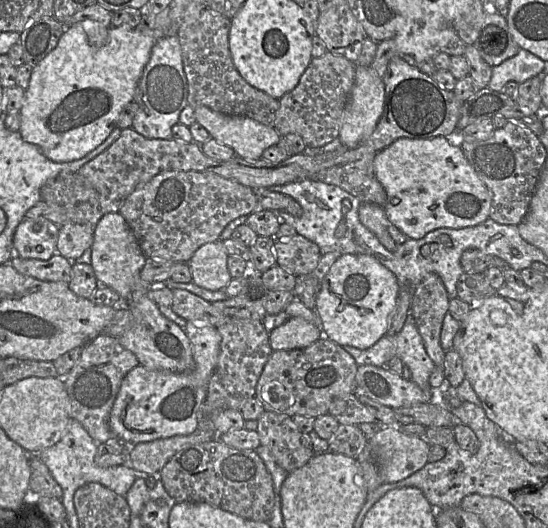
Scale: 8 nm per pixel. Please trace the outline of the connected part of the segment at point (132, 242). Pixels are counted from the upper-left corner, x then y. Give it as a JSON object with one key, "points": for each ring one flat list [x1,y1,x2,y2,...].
{"points":[[107,213,94,227,91,266,97,278,97,288,113,289,133,315,130,329,119,337,124,349,132,352,140,365,149,370,186,372,194,367,192,346,185,331,164,317,158,305,149,298,150,284,140,278,147,257,126,220,119,213]]}

